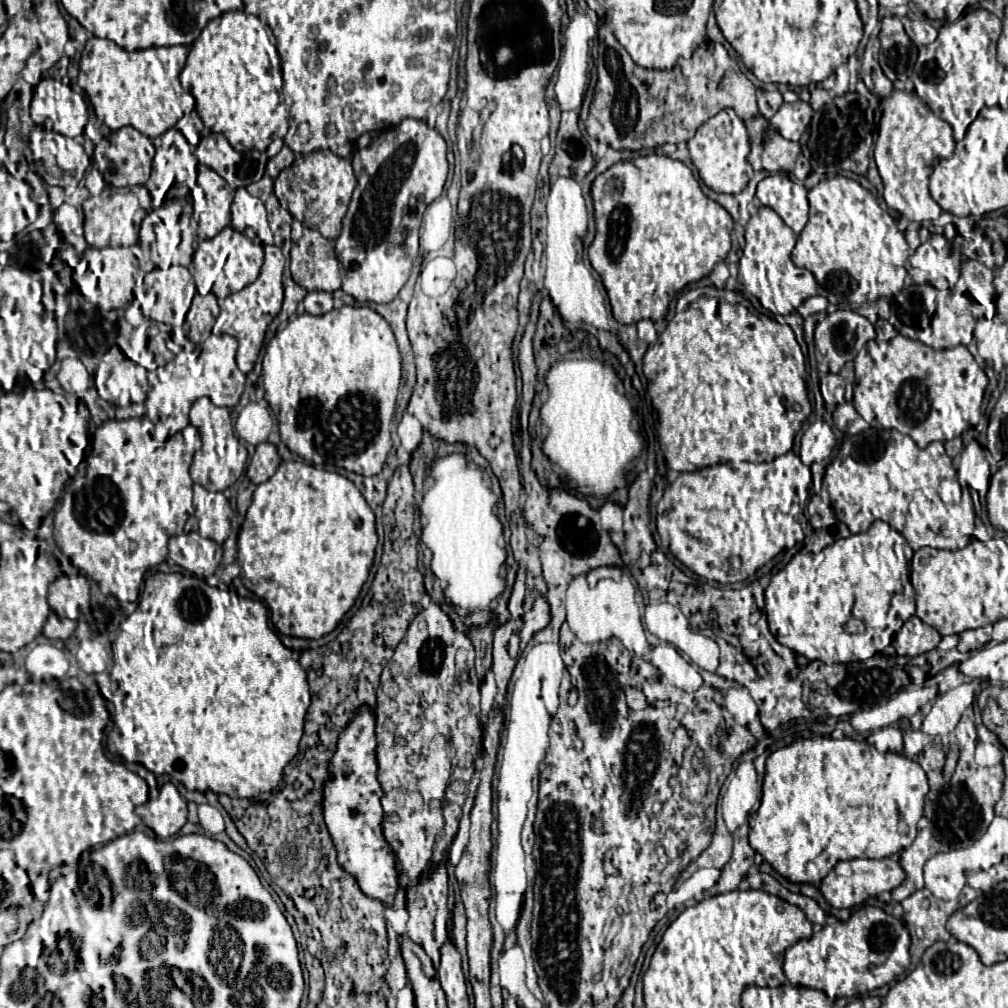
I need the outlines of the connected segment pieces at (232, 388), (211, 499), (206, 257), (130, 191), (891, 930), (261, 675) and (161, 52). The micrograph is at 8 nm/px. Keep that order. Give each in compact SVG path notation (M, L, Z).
M210 334L200 345L198 355L182 351L170 363L148 373L150 390L144 405L146 417L150 417L154 423L154 439L166 441L170 435L182 431L188 425L188 411L192 403L204 395L210 397L212 403L218 407L238 405L244 391L246 375L236 365L236 349L238 341L232 335Z
M193 485L194 516L198 517L200 535L224 543L231 533L230 517L233 510L222 492L211 492L202 485Z
M227 226L214 239L206 239L198 243L190 270L200 295L208 295L212 289L212 293L218 299L225 299L228 295L244 289L246 285L258 279L262 259L264 259L264 249L260 243L250 241L243 233Z
M108 185L98 197L88 197L82 203L84 237L90 247L130 247L138 241L140 221L146 217L146 209L140 205L138 191L140 191L140 187Z
M862 907L848 921L824 925L810 939L794 943L784 957L784 973L796 987L822 989L830 999L856 997L888 985L910 965L910 935L904 923L878 907Z
M154 573L146 579L136 611L120 623L116 633L116 641L112 643L112 657L114 667L110 669L110 699L106 699L106 708L111 720L118 729L110 735L110 751L120 755L127 763L139 763L150 769L156 775L168 773L178 779L190 791L214 791L216 795L224 793L228 797L256 797L260 793L272 791L284 773L284 767L294 759L298 753L302 729L304 729L304 715L310 707L310 693L306 671L300 667L296 659L292 659L292 651L282 645L276 633L268 627L268 609L262 601L241 597L234 588L219 583L212 587L194 575L182 573Z
M92 37L88 39L82 59L78 85L88 95L96 119L118 131L124 125L130 125L154 139L164 131L172 129L182 117L180 107L180 71L186 63L188 47L152 47L144 51L124 51L114 41Z

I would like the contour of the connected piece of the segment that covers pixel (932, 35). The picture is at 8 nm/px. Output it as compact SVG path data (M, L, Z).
M903 17L901 21L910 40L917 47L934 42L938 36L938 30L932 26L928 18L923 20L911 20L908 17Z

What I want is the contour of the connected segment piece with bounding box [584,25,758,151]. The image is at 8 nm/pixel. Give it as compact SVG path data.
M602 25L598 31L596 69L598 83L584 127L590 137L616 151L652 149L664 143L688 141L704 121L728 107L744 121L758 115L756 87L720 43L702 43L691 58L680 58L670 71L644 69L632 61L628 51L616 41L612 29Z

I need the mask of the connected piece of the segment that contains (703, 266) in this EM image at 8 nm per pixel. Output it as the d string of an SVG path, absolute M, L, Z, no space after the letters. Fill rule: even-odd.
M646 155L614 163L594 179L592 201L596 235L588 247L588 259L602 277L612 315L618 323L630 325L640 319L664 319L670 299L688 283L696 283L710 275L714 265L724 261L730 251L732 217L722 205L708 199L692 171L672 157Z

